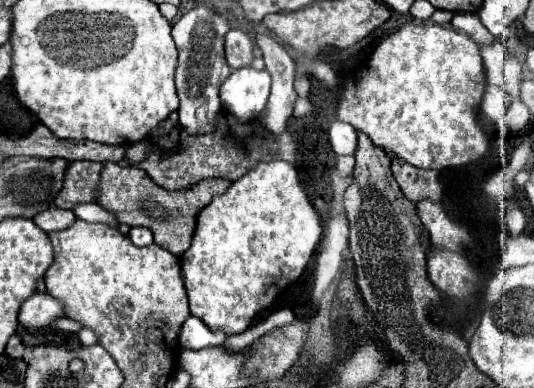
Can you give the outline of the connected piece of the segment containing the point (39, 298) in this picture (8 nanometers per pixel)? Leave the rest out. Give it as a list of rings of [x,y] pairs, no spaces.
[[[36,290],[30,296],[30,300],[26,300],[26,304],[20,306],[18,320],[26,328],[46,328],[62,316],[66,316],[64,304],[58,302],[52,294]]]

